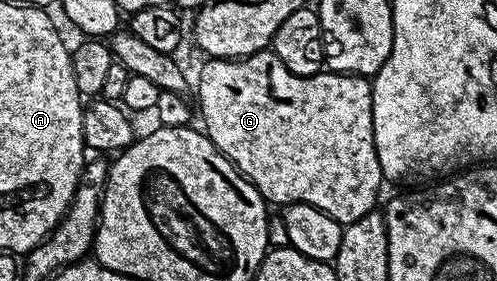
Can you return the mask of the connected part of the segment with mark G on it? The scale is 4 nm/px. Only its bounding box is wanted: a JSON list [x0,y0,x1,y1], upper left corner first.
[197,51,385,227]

